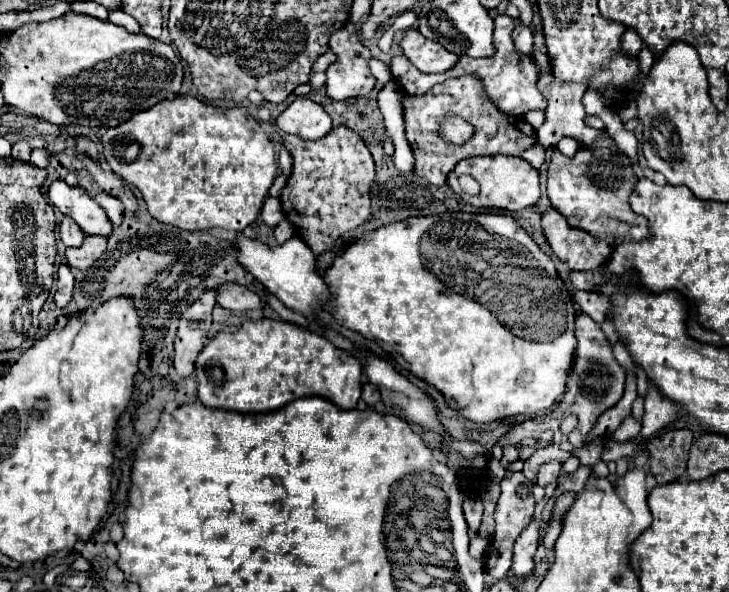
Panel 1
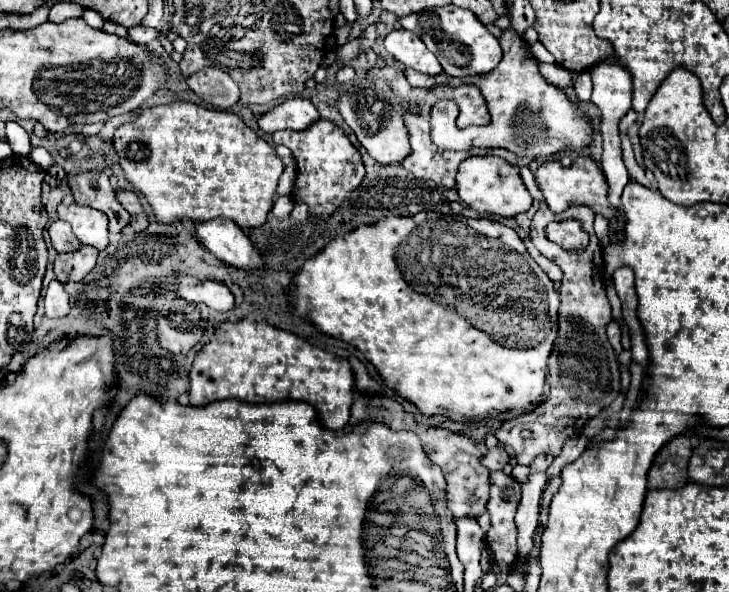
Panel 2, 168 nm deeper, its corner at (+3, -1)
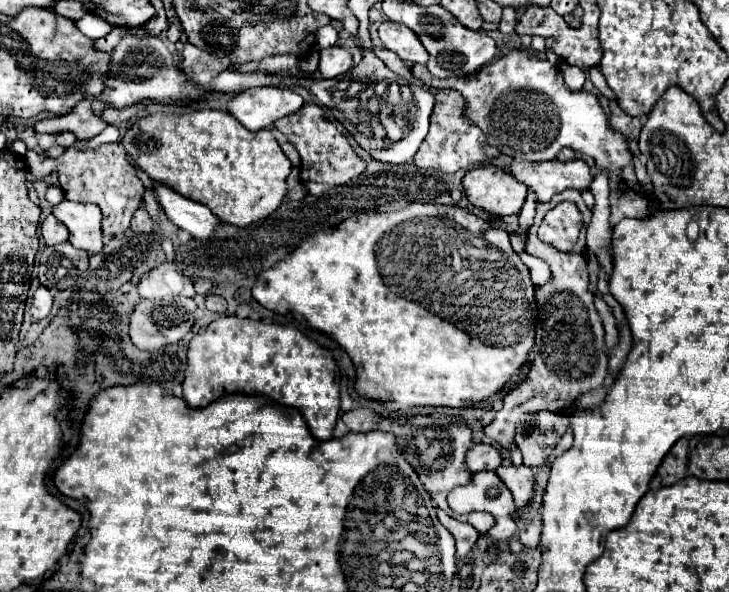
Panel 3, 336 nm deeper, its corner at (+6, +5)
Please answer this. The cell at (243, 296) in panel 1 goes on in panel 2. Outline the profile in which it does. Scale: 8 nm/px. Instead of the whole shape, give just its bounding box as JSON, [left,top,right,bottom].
[176,276,236,312]

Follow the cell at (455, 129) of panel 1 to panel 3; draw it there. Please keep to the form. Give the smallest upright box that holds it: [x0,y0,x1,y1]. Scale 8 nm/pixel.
[413,50,649,226]

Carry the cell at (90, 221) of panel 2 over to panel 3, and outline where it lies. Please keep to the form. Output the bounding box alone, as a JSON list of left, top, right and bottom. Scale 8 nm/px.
[53,200,103,254]

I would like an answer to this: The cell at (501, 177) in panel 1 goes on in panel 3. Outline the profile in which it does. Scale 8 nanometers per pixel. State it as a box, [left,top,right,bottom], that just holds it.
[461,166,527,216]

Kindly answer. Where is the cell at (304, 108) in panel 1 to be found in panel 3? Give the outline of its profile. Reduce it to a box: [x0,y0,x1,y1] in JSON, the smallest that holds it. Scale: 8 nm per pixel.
[227,88,303,132]

